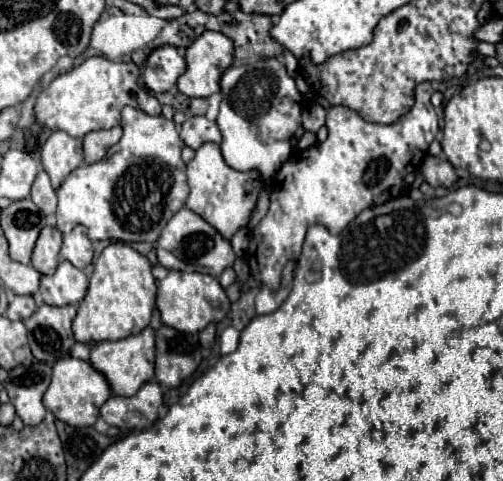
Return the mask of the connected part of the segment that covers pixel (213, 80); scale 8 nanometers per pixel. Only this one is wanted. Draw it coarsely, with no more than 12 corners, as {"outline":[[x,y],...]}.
{"outline":[[205,31],[185,53],[177,87],[187,97],[221,91],[233,41]]}

